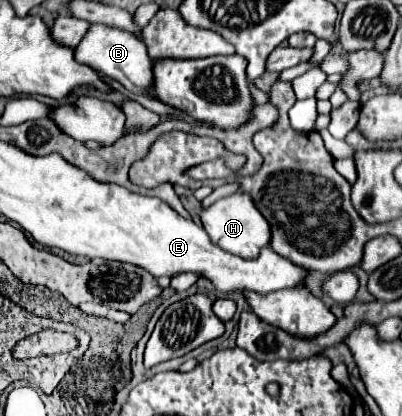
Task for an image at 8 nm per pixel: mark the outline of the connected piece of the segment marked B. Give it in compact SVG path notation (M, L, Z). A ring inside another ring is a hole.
M91 23L87 35L75 47L75 59L79 63L93 67L99 73L105 73L117 79L125 89L129 89L135 95L147 95L147 91L151 89L153 73L151 73L151 59L147 55L147 47L143 41L133 37L129 31Z

